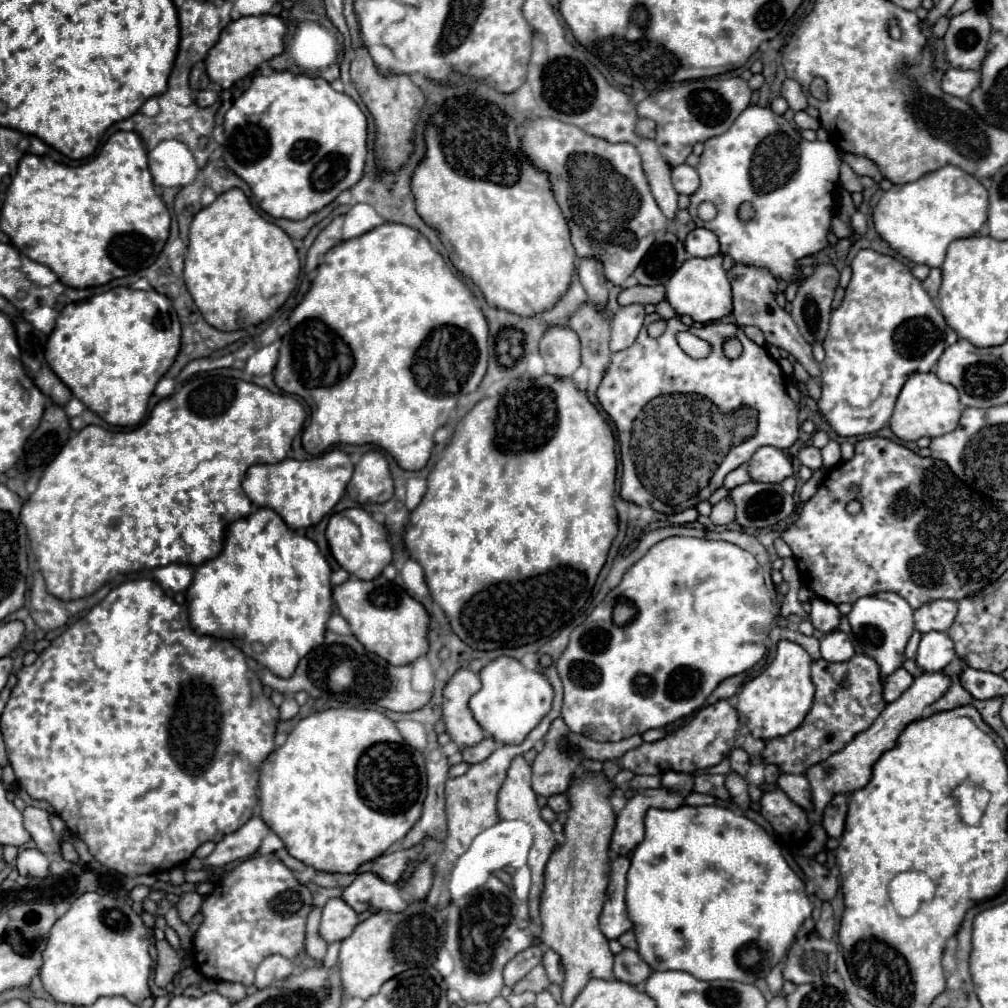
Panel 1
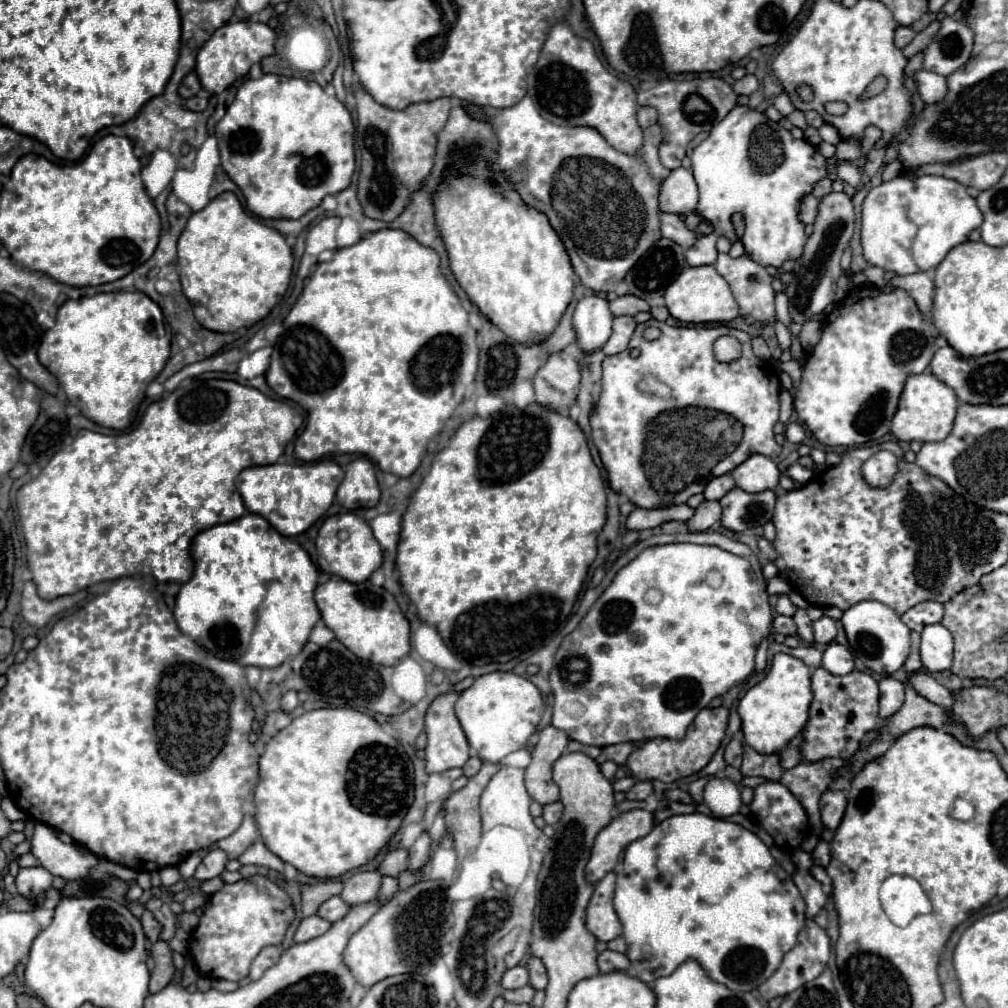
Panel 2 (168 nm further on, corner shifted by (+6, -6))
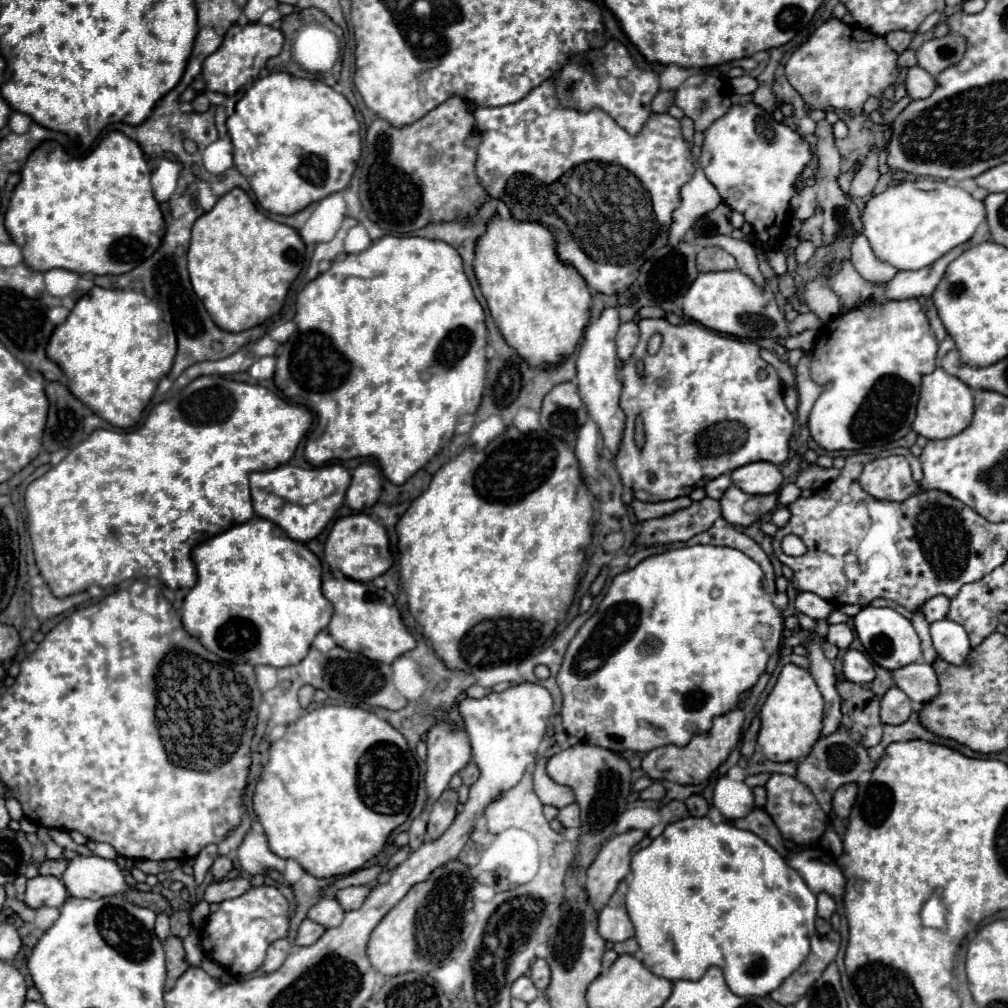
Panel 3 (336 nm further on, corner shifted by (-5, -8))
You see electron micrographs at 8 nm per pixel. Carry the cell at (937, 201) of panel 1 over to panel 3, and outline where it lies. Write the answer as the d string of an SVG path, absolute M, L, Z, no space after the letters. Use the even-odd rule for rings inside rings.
M904 182L900 186L890 186L878 196L872 196L866 202L866 206L860 210L860 218L862 218L864 234L870 240L874 254L882 262L892 264L896 270L920 270L936 262L940 256L944 256L954 246L970 240L976 228L980 226L980 222L986 220L986 212L984 212L984 204L972 198L960 186L944 184L944 190L920 190L912 182Z

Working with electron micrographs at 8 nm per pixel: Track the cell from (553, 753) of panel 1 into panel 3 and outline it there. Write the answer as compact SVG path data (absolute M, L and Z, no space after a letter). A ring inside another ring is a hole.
M546 758L536 760L536 770L534 770L534 792L538 794L542 804L550 804L556 808L564 808L574 802L574 792L568 786L556 784L548 774L546 774Z

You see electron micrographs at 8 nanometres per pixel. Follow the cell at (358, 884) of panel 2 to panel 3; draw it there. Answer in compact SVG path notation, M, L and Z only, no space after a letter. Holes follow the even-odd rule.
M350 886L350 888L342 888L342 890L336 890L334 898L338 900L338 904L350 912L350 910L356 910L360 908L360 904L364 902L364 898L368 896L370 892L370 886Z

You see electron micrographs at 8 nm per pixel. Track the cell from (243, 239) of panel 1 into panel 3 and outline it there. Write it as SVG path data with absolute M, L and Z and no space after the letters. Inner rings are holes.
M234 188L222 198L218 198L216 206L210 212L202 214L196 220L188 250L188 270L194 292L202 300L204 308L208 310L216 326L228 332L242 332L266 322L282 308L284 298L288 294L288 286L300 270L296 262L290 260L290 256L302 256L302 254L304 254L304 242L300 240L298 230L270 220L254 206L254 202L242 188Z

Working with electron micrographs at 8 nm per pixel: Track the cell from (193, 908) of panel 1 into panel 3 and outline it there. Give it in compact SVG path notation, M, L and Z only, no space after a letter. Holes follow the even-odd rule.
M238 876L232 880L222 880L214 882L206 888L204 900L206 902L224 902L228 898L238 898L240 894L248 892L252 888L252 878L250 876Z

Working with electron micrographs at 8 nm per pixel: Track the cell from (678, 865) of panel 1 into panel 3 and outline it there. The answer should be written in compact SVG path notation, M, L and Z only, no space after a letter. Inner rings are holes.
M708 816L702 818L684 818L678 822L672 822L664 828L664 832L652 840L650 846L638 850L632 856L632 870L628 876L628 892L626 892L626 908L628 916L636 928L636 942L644 954L644 966L654 972L656 976L662 976L666 980L700 980L700 976L710 968L718 966L724 972L726 984L736 996L768 996L772 990L776 990L808 956L810 952L810 936L815 934L816 920L816 894L804 884L802 876L790 868L784 858L770 848L762 838L748 830L740 830L730 822L714 824Z

